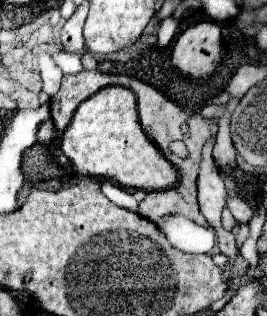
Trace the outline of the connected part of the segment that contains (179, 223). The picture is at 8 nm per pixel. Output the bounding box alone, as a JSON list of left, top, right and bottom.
[157,216,215,254]

